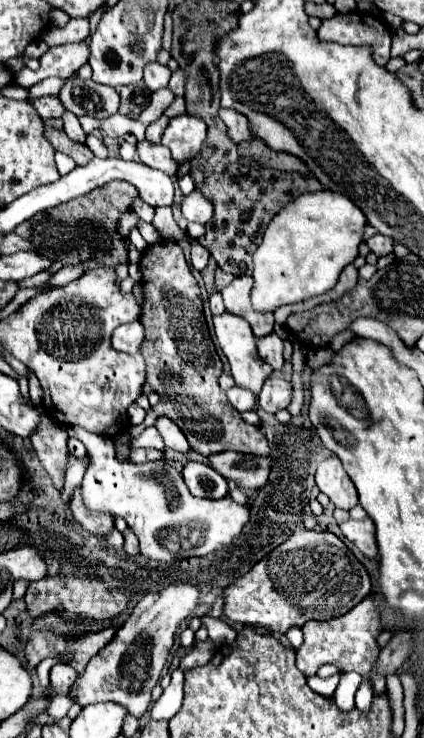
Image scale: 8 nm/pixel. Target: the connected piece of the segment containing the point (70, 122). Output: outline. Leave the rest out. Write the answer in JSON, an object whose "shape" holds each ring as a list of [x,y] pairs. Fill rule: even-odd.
{"shape":[[[66,111],[66,113],[64,113],[64,117],[62,117],[62,121],[64,121],[64,131],[66,131],[66,135],[68,135],[70,139],[80,141],[80,143],[84,143],[84,141],[86,141],[86,133],[84,133],[84,129],[80,127],[78,117],[76,117],[74,113]]]}

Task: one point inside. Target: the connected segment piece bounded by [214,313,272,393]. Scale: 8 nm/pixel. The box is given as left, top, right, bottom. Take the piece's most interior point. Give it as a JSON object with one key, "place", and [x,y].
{"place":[234,334]}

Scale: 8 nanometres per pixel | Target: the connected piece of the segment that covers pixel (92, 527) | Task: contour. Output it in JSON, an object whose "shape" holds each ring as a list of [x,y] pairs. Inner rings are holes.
{"shape":[[[74,489],[72,497],[70,497],[70,509],[76,517],[76,521],[80,521],[80,525],[90,531],[92,535],[102,535],[102,533],[108,533],[114,529],[114,519],[110,513],[94,513],[90,511],[84,501],[82,501],[82,495],[80,495],[80,489]]]}

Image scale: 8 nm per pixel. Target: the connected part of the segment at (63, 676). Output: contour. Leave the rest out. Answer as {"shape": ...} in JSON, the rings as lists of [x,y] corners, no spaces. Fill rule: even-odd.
{"shape":[[[54,665],[50,669],[50,683],[54,685],[56,693],[66,693],[72,685],[72,679],[76,679],[76,671],[70,665]]]}

